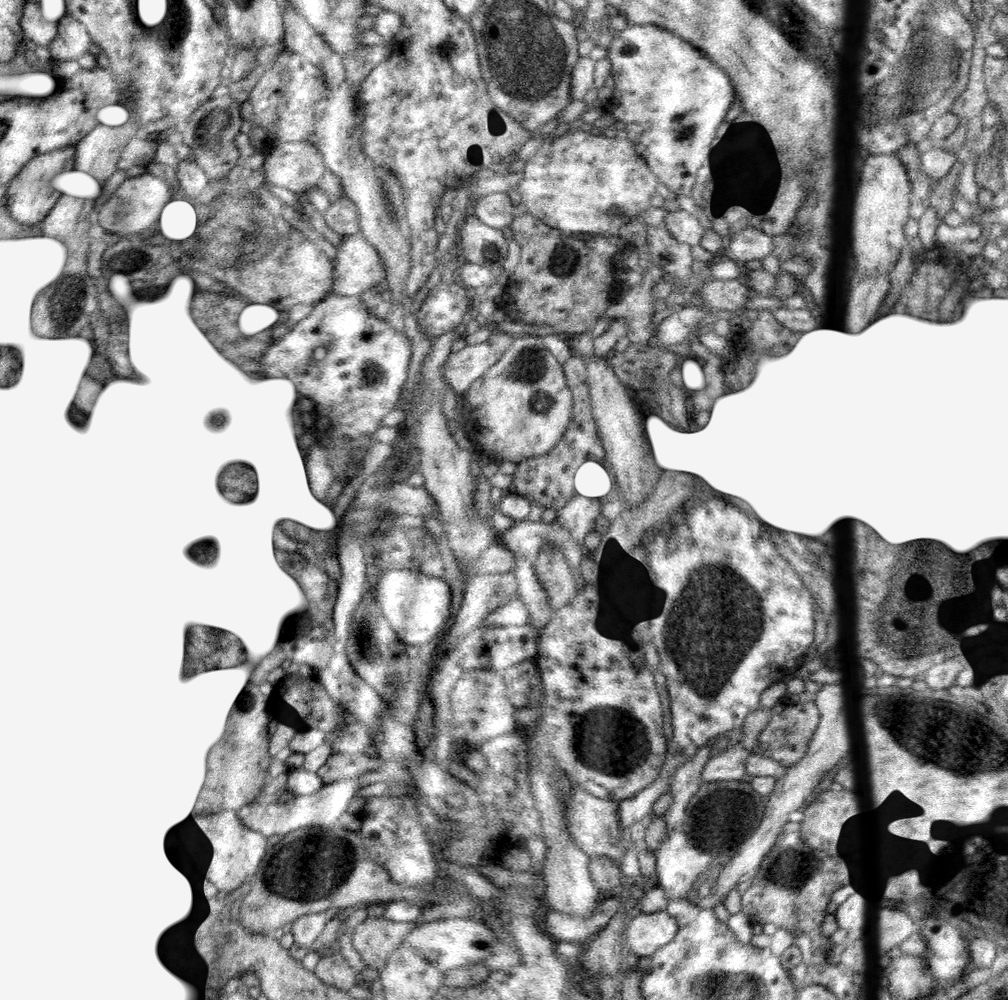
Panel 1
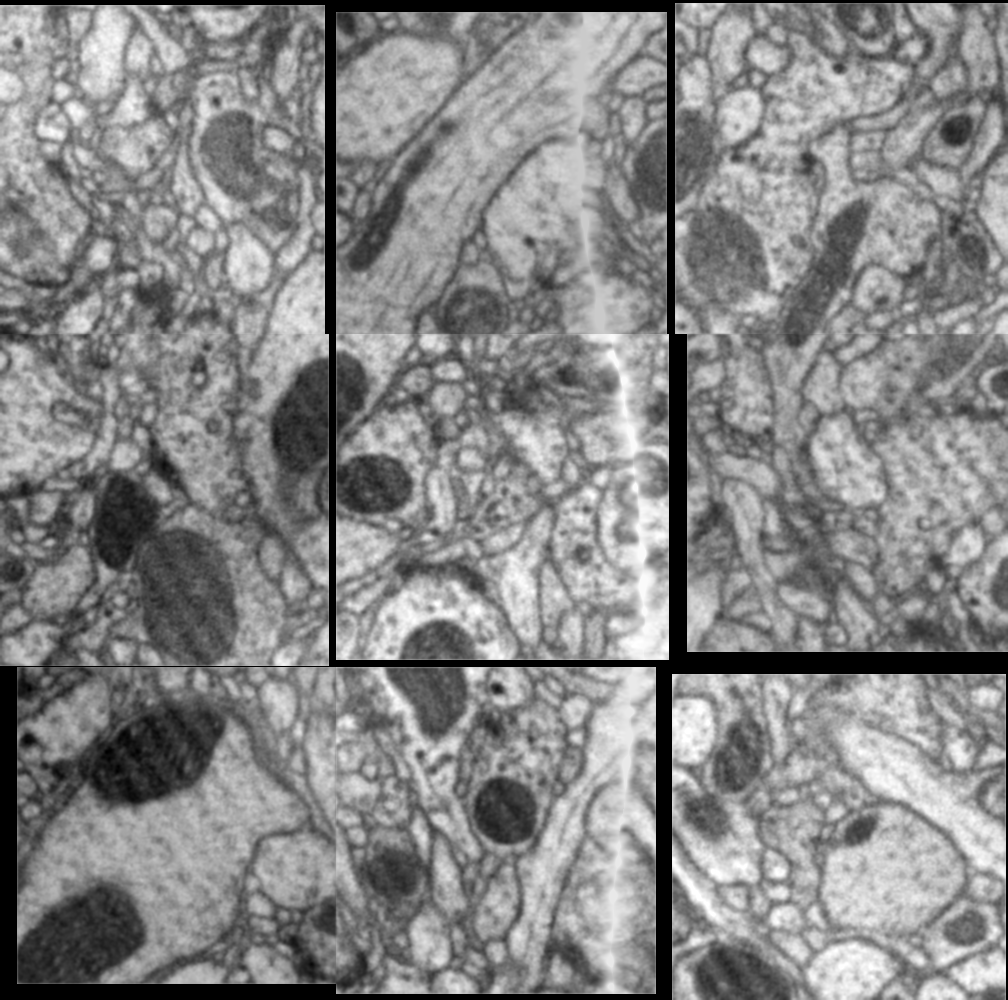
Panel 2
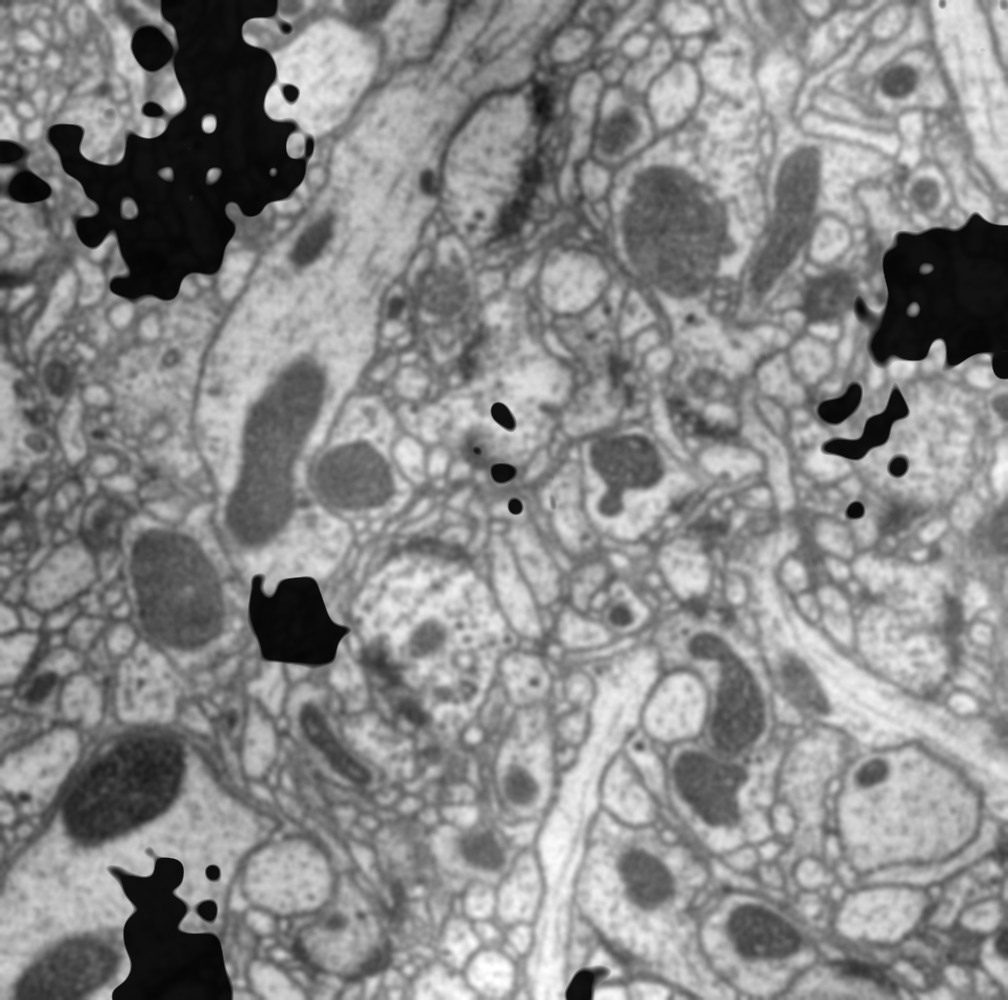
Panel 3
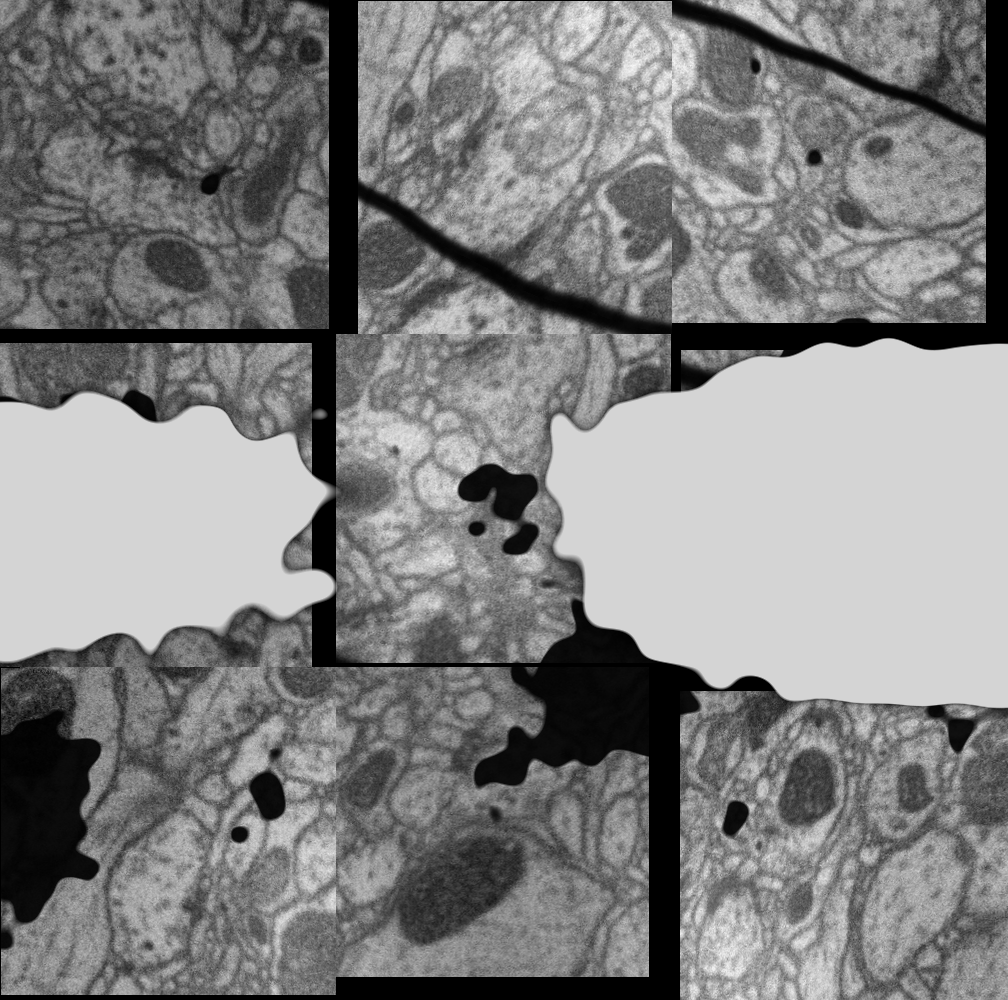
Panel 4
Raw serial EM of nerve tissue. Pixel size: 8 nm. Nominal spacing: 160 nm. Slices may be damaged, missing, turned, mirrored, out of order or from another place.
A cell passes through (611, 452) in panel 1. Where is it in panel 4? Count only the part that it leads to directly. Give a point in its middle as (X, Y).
(561, 333)

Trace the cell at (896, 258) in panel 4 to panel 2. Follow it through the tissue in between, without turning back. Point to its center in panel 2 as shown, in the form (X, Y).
(848, 972)

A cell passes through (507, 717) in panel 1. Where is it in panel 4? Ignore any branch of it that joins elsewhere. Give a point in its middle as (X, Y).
(307, 222)

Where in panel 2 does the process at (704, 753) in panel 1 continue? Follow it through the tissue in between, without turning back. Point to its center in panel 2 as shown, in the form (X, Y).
(446, 891)

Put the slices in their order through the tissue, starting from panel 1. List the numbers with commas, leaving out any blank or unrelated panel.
1, 2, 3, 4

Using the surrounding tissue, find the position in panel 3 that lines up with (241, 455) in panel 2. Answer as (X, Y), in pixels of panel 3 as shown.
(217, 446)

